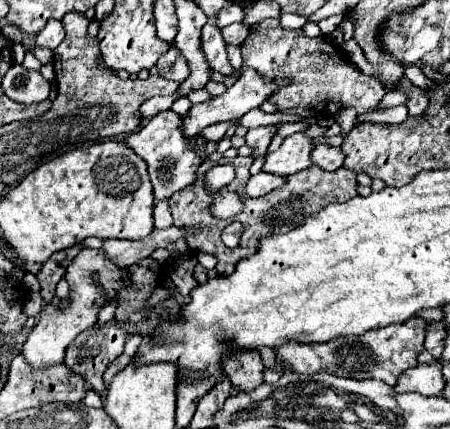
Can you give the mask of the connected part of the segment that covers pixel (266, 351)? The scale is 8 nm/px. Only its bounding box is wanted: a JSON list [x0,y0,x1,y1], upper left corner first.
[259,347,283,372]

